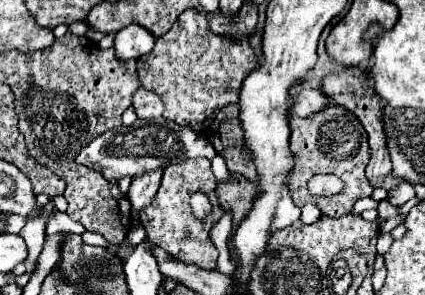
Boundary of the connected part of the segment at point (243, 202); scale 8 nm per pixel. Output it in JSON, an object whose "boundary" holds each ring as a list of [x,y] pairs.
{"boundary":[[[231,173],[231,177],[225,183],[217,185],[219,205],[233,215],[233,231],[245,219],[245,215],[251,211],[257,191],[259,191],[257,185],[247,181],[239,173]]]}

